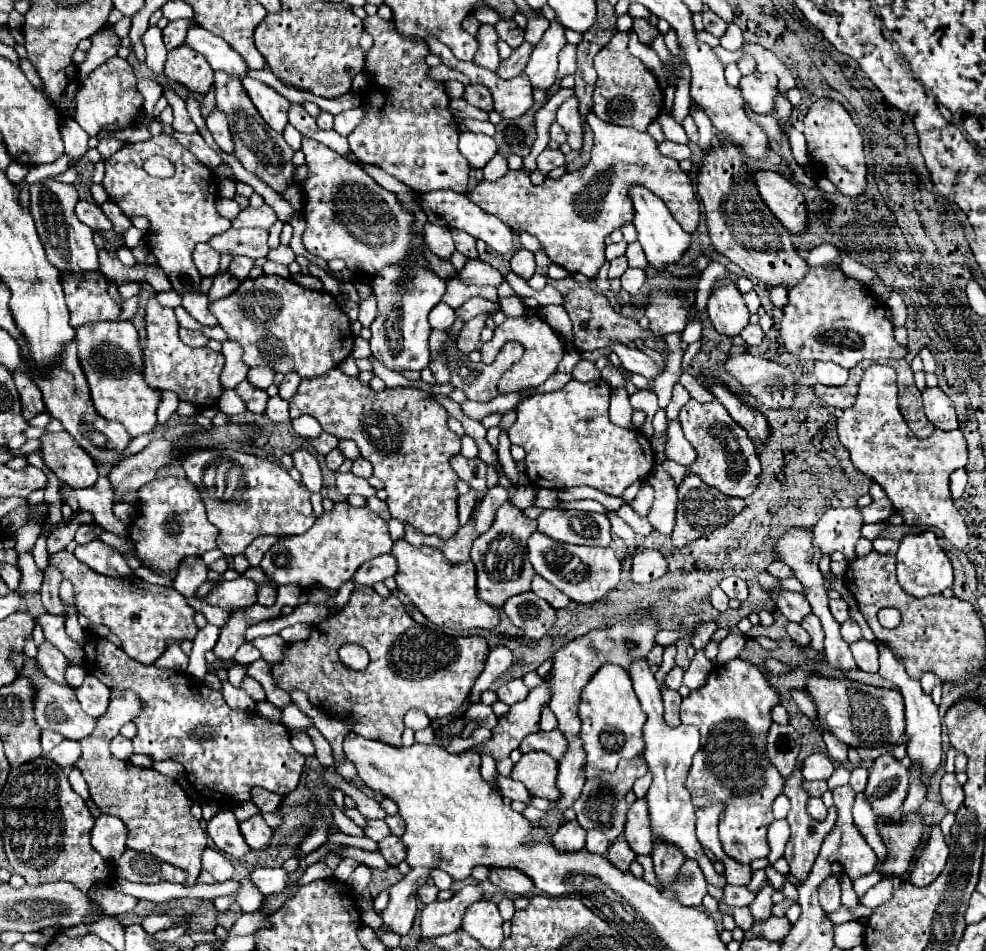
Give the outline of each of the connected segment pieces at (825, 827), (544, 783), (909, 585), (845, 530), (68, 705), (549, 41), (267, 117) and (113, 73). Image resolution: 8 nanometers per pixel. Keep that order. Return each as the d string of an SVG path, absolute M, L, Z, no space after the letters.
M796 768L796 772L792 772L792 776L786 780L786 786L784 786L784 794L788 796L792 808L788 812L788 824L790 824L790 840L786 842L786 854L784 858L788 860L788 866L790 866L790 876L794 876L798 882L804 882L810 874L810 868L820 852L820 846L822 846L822 840L828 836L828 832L832 830L834 826L834 820L836 820L836 808L832 806L830 808L830 816L822 822L816 822L808 812L806 812L806 800L808 800L808 794L802 792L800 788L800 782L802 782L802 774L800 774L800 768Z
M528 752L520 758L518 764L514 764L512 778L522 782L532 796L554 800L558 798L556 772L558 762L546 752Z
M934 532L906 534L900 540L896 560L898 560L898 582L912 596L922 598L930 594L942 594L946 588L952 586L952 564L944 550L938 546L938 538L934 536Z
M832 508L814 526L814 548L820 548L820 556L830 556L839 550L848 563L856 559L856 542L860 538L862 518L856 508Z
M14 654L14 668L18 670L18 678L28 678L34 686L34 722L40 730L54 730L70 740L86 738L94 730L96 722L94 722L94 718L84 714L84 710L80 708L74 688L46 678L46 674L44 674L42 666L38 666L36 658L28 658L26 654Z
M550 22L550 28L542 36L542 40L534 46L528 66L524 68L524 76L532 82L534 90L542 90L550 94L552 86L556 84L556 70L558 70L558 52L566 44L564 26L560 22Z
M242 78L242 86L246 90L246 94L250 96L250 100L254 102L256 110L260 112L260 116L264 118L264 122L276 130L282 132L284 126L288 124L288 106L290 102L280 96L274 88L270 88L268 84L254 80L254 78Z
M116 56L110 58L106 64L98 66L86 80L80 82L78 94L76 94L76 112L74 120L82 126L82 130L88 132L88 136L96 136L106 126L118 126L120 130L126 130L134 124L138 124L144 116L144 102L142 94L136 88L136 76L130 68L130 64Z

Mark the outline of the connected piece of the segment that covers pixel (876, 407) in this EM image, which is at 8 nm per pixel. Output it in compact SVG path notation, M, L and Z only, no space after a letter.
M872 364L864 372L859 384L856 404L840 414L840 418L836 420L836 428L842 446L850 452L852 464L886 490L888 498L892 500L896 512L904 518L904 522L920 524L920 526L936 526L938 530L942 530L944 538L948 538L956 548L964 548L968 544L968 526L960 516L958 508L954 506L948 486L950 474L956 468L964 468L968 462L966 438L960 430L952 430L952 432L934 430L930 438L924 440L916 438L898 410L898 384L896 384L896 374L890 366Z

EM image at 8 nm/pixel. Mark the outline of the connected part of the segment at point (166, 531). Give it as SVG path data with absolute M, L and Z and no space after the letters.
M168 476L148 482L138 490L138 496L144 510L130 524L132 530L128 536L134 542L140 562L148 570L162 578L174 580L178 574L178 566L184 558L202 556L204 552L216 548L218 530L208 522L200 494L186 478Z

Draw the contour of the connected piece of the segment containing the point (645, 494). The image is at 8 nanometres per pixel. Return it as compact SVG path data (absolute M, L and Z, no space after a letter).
M646 484L646 486L642 486L640 488L642 490L642 495L637 496L634 500L632 500L632 508L636 510L636 514L638 516L648 516L648 512L650 512L650 508L652 508L652 502L654 502L654 488L650 486L650 484Z

